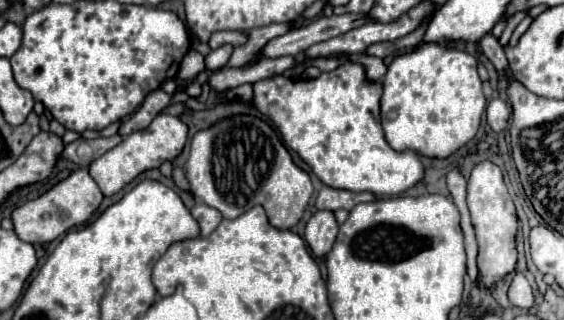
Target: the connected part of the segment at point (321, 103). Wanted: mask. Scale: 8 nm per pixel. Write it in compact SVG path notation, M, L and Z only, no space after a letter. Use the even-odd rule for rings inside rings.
M347 61L333 71L323 71L317 79L287 79L277 75L257 81L253 83L251 105L273 121L283 135L283 143L293 149L325 185L347 191L369 191L377 197L395 197L423 179L423 165L413 151L397 153L387 145L379 121L381 89L379 81L369 83L365 79L361 65Z

